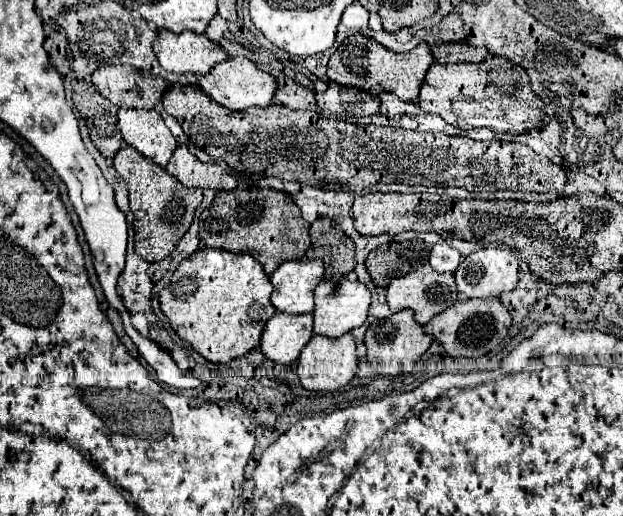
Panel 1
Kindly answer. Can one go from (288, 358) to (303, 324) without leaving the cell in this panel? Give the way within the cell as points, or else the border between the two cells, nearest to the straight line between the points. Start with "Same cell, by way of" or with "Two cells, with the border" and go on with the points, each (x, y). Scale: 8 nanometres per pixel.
Same cell, by way of (284, 339)

